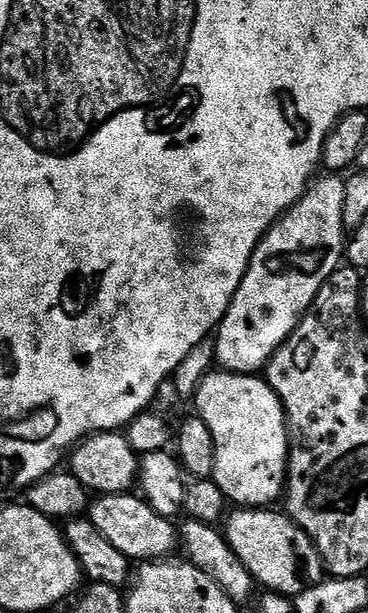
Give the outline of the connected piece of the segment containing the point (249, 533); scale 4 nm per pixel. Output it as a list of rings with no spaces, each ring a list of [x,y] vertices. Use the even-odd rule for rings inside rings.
[[[274,508],[235,509],[224,522],[226,542],[244,560],[244,566],[259,587],[266,586],[262,588],[275,594],[297,596],[324,580],[324,563],[314,541],[294,519],[276,511]]]

